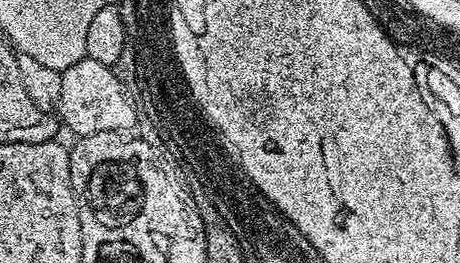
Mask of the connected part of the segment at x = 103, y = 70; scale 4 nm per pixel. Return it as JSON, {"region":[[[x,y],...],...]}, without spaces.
{"region":[[[85,58],[76,61],[68,69],[61,71],[60,105],[56,115],[61,126],[66,127],[74,137],[104,133],[105,131],[129,132],[137,124],[140,116],[133,98],[120,82],[113,66]]]}

